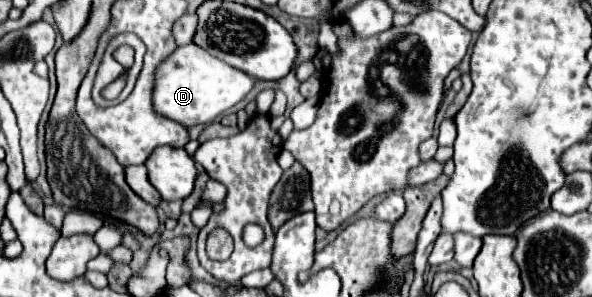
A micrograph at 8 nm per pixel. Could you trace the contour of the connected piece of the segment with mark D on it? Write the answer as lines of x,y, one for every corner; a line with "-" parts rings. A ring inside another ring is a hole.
188,43
184,47
176,47
154,71
154,89
152,89
152,107
154,113
164,115
166,119
172,119
184,127
194,127
194,125
208,125
212,123
220,113
228,111
232,105
236,105
238,101
242,101
248,91
252,89
254,79
248,77
244,71
230,67
228,63
208,55
208,51
204,51
202,47
196,47
194,43

